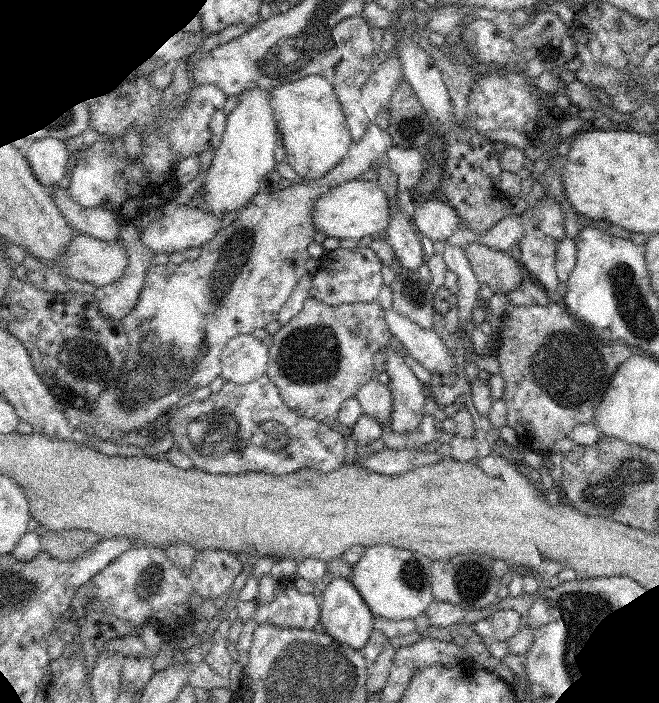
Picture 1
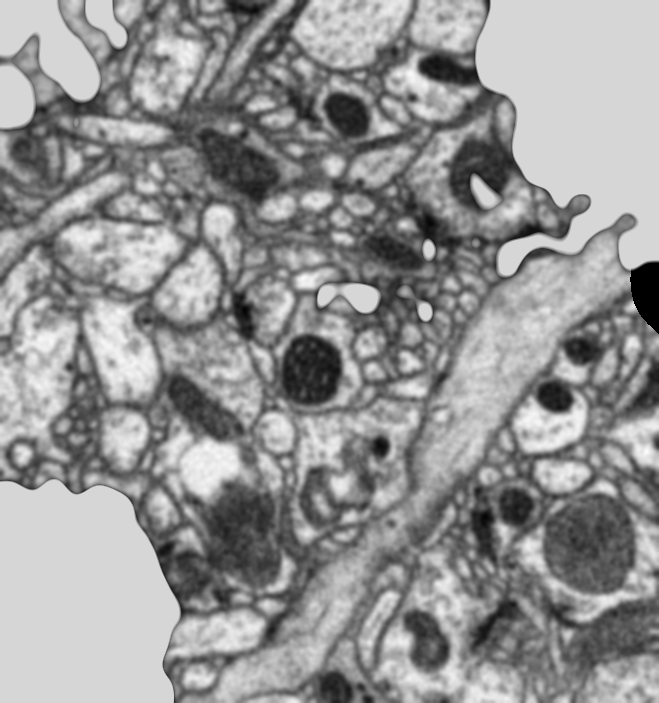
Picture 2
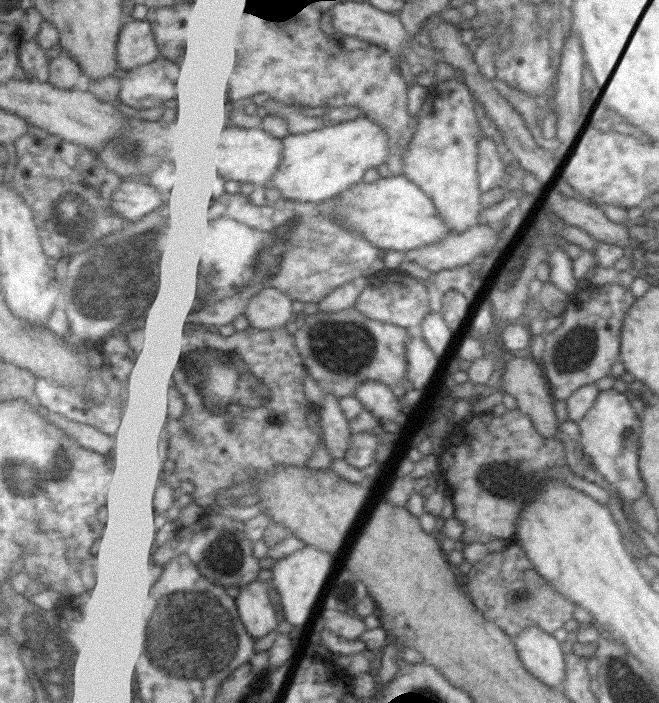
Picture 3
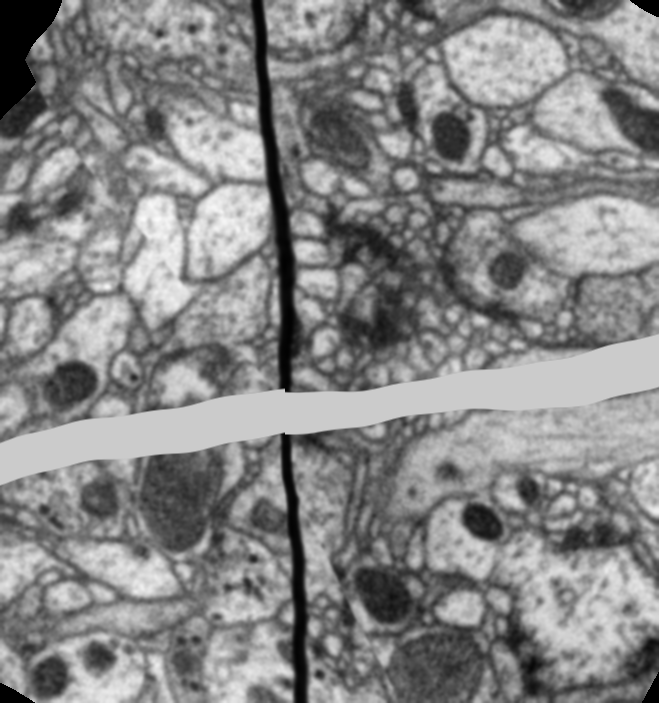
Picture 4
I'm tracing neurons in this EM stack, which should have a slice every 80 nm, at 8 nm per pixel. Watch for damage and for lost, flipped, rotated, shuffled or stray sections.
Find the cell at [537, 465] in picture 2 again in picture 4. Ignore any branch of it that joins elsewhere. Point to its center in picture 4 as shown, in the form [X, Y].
[466, 608]

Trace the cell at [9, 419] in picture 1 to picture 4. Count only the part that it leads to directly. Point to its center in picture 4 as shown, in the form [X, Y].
[69, 595]

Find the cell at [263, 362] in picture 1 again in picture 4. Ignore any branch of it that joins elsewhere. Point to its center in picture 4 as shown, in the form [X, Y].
[250, 382]

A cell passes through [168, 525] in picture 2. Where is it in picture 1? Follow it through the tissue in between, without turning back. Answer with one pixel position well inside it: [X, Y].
[117, 300]

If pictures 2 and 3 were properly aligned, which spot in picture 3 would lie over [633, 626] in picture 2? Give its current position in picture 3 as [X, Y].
[61, 675]

